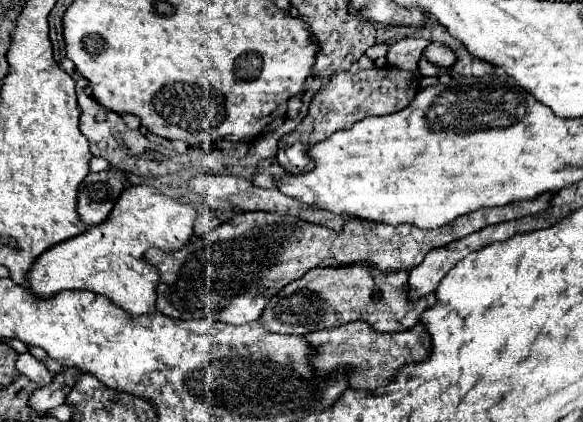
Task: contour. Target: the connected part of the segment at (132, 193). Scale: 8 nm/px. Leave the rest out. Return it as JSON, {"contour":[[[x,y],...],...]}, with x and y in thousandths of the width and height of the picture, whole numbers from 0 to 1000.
{"contour":[[[232,438],[208,457],[194,500],[173,533],[91,581],[63,609],[46,642],[43,680],[67,709],[87,709],[101,690],[156,690],[180,699],[225,751],[266,742],[273,645],[245,614],[252,590],[300,595],[331,557],[331,528],[341,500],[314,486],[252,438]]]}

